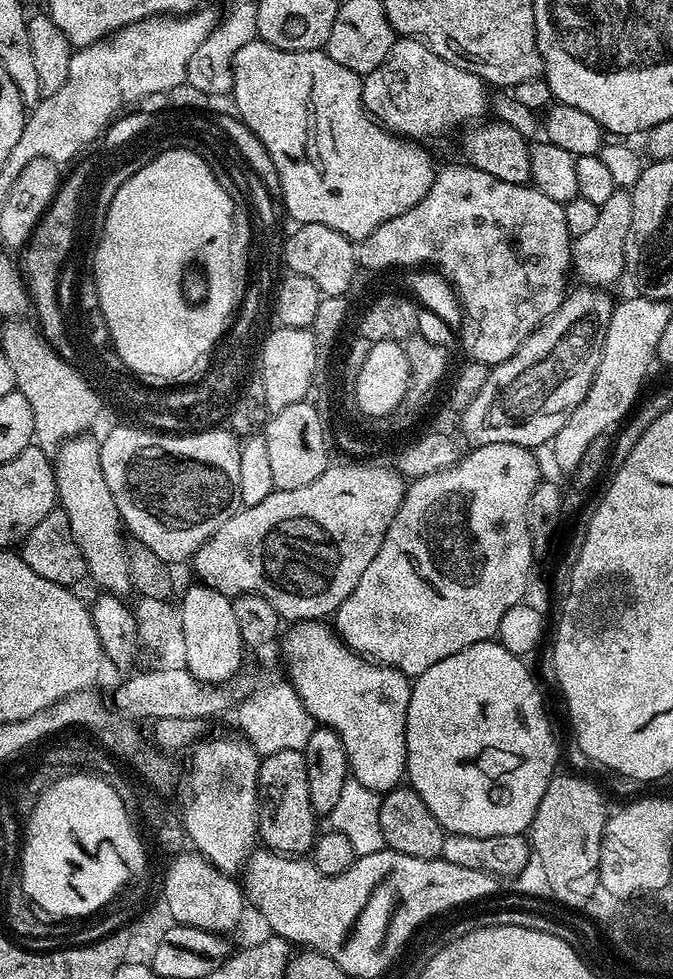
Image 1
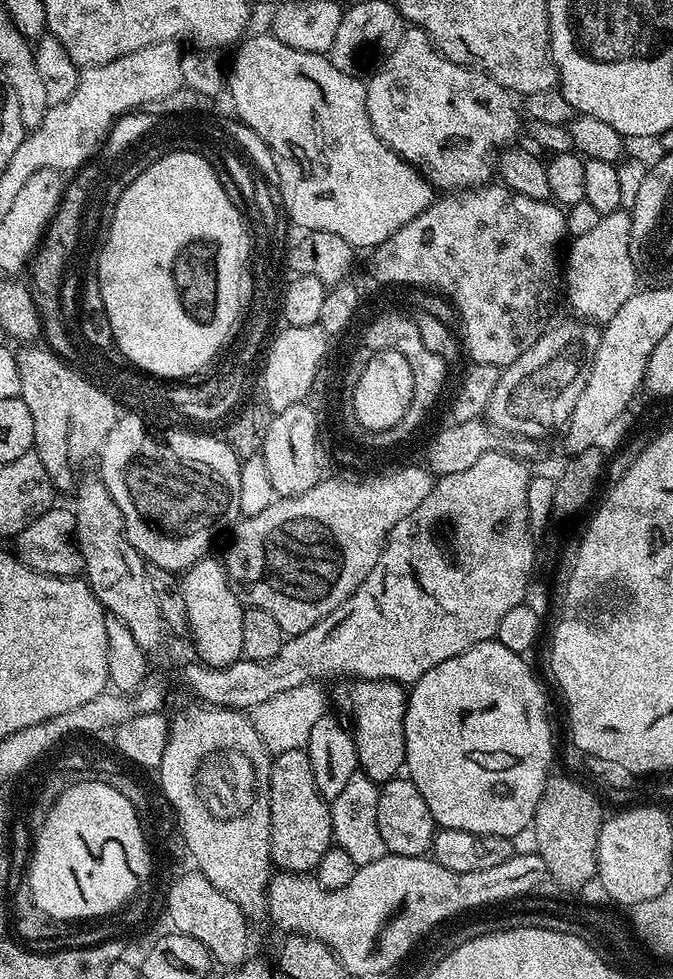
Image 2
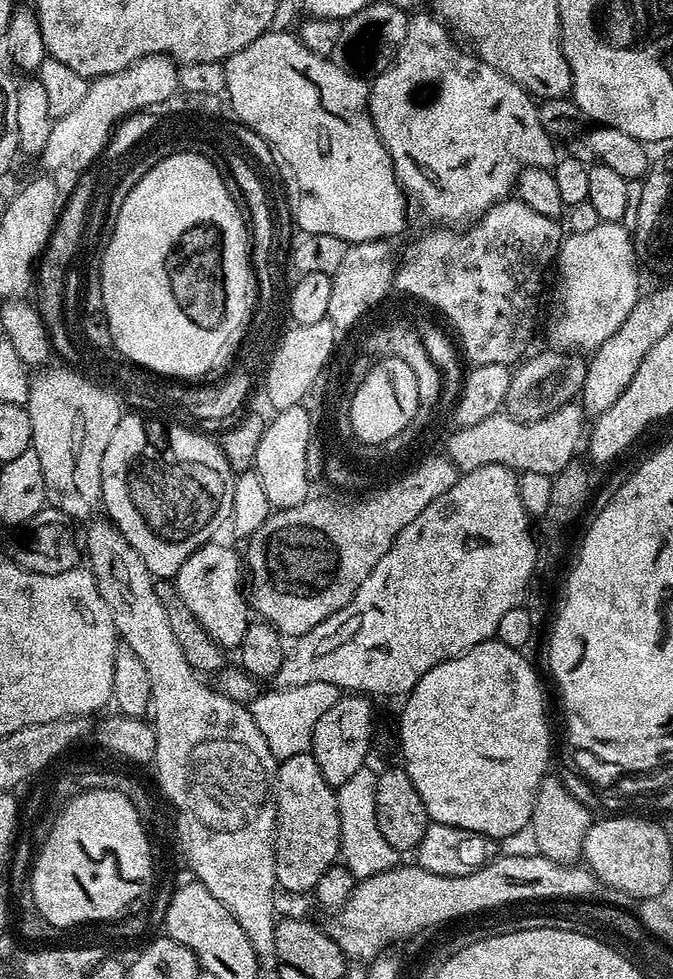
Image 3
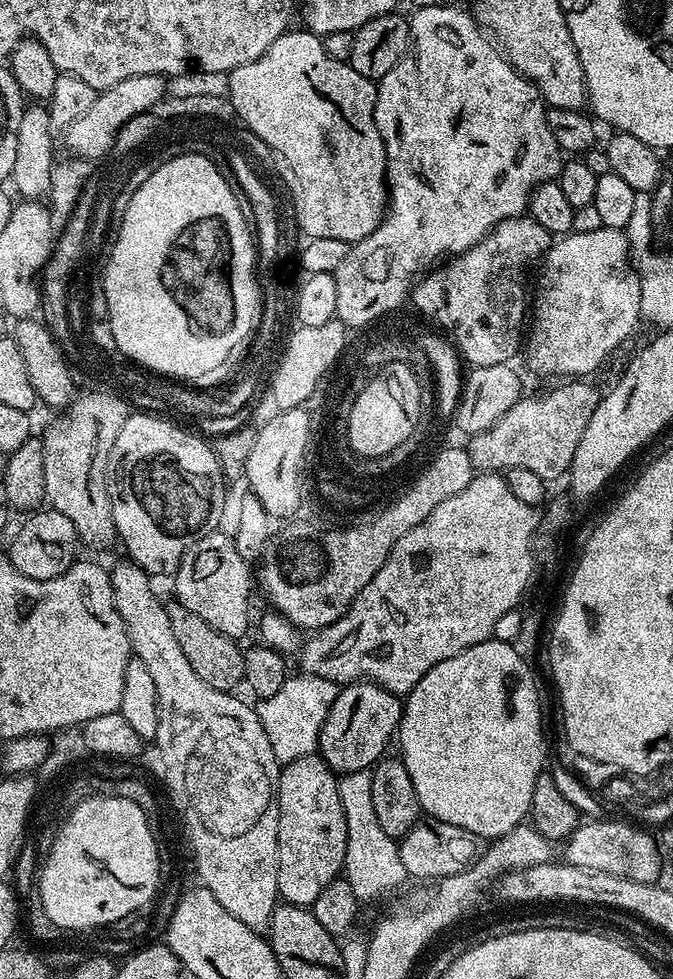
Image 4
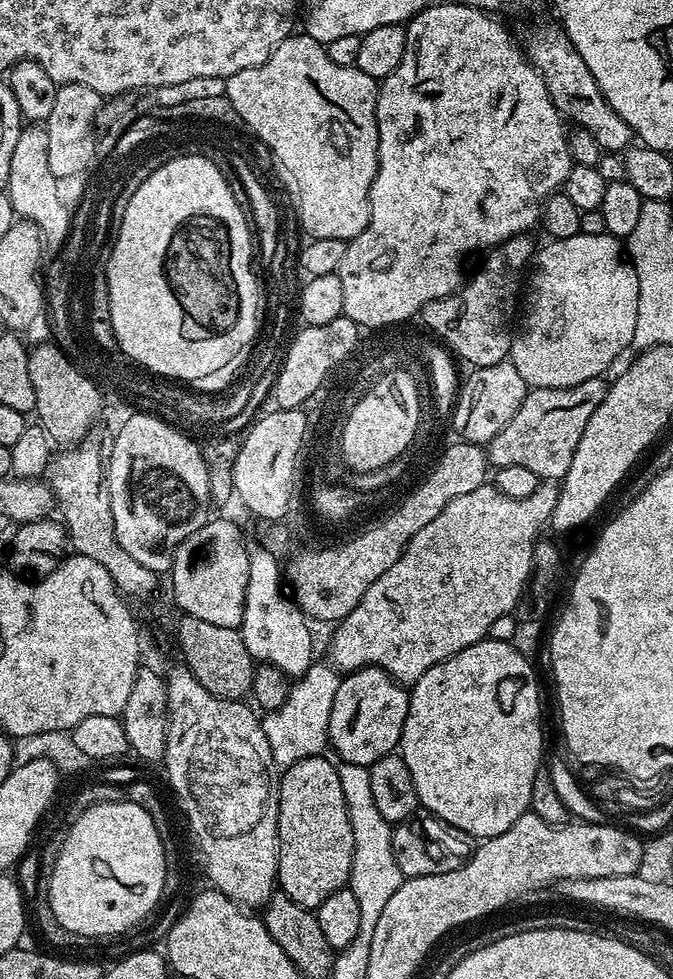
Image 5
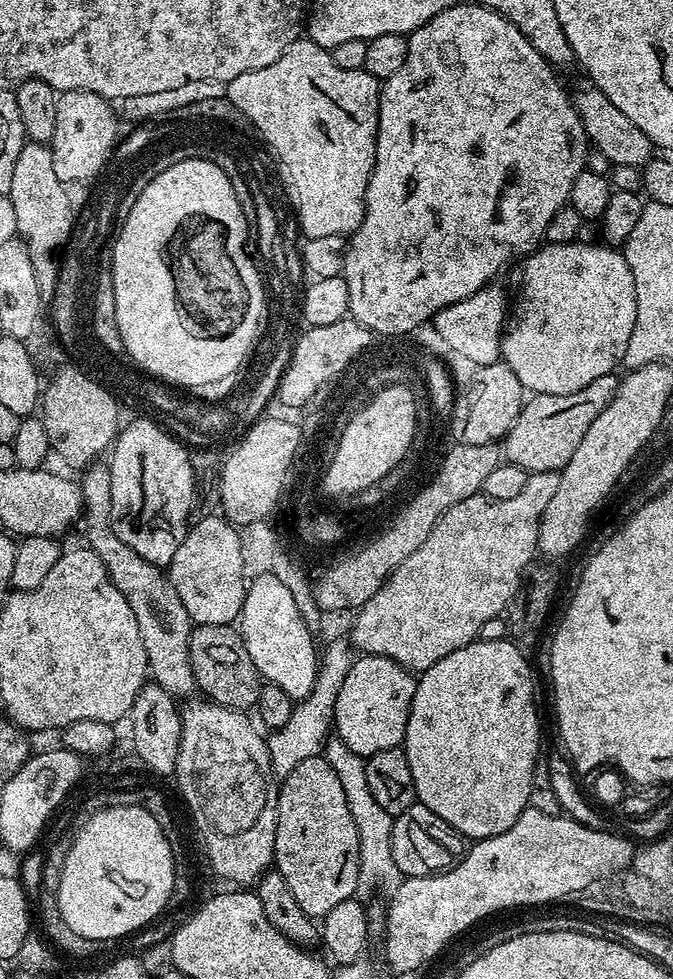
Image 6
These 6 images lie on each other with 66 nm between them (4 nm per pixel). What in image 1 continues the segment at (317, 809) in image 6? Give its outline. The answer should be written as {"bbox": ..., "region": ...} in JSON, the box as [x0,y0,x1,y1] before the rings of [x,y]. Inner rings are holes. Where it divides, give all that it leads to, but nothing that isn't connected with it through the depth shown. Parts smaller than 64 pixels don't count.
{"bbox":[258,750,318,858],"region":[[[281,750],[263,757],[260,762],[258,786],[260,787],[259,839],[262,841],[263,847],[293,858],[300,858],[311,853],[318,837],[318,827],[316,828],[318,817],[310,802],[310,778],[306,776],[306,758],[303,751]]]}

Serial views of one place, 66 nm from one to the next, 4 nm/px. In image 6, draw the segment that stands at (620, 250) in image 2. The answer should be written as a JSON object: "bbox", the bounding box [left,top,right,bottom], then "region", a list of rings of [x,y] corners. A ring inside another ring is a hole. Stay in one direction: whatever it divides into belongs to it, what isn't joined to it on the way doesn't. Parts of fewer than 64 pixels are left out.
{"bbox":[500,242,636,396],"region":[[[573,242],[570,244],[550,244],[545,243],[536,249],[523,261],[524,264],[524,281],[520,284],[520,301],[515,301],[514,307],[510,312],[510,319],[506,324],[504,340],[500,344],[500,354],[503,363],[518,374],[518,382],[529,393],[541,396],[542,394],[574,394],[582,390],[582,386],[590,386],[594,378],[611,376],[617,370],[618,365],[623,361],[626,354],[627,342],[630,341],[630,334],[634,331],[635,314],[636,314],[636,296],[635,296],[635,278],[631,274],[630,266],[624,257],[623,251],[617,250],[612,246],[605,246],[603,243],[581,244]]]}

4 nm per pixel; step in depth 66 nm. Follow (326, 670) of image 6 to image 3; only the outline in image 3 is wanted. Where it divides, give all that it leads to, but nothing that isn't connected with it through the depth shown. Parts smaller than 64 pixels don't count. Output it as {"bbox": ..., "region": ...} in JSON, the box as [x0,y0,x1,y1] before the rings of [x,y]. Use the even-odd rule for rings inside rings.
{"bbox":[250,682,340,761],"region":[[[312,682],[294,688],[273,689],[257,695],[250,705],[255,724],[261,730],[270,752],[277,761],[285,760],[311,749],[314,726],[319,718],[339,700],[340,690],[332,683]]]}

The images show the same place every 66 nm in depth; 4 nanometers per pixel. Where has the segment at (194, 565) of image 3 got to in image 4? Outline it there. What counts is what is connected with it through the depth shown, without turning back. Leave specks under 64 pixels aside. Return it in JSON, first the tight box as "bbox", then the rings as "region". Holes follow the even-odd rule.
{"bbox":[174,532,254,638],"region":[[[210,532],[184,551],[174,573],[175,599],[198,618],[210,622],[223,636],[241,638],[248,632],[248,591],[252,584],[254,588],[254,576],[248,573],[249,561],[238,554],[235,539],[222,533]]]}

